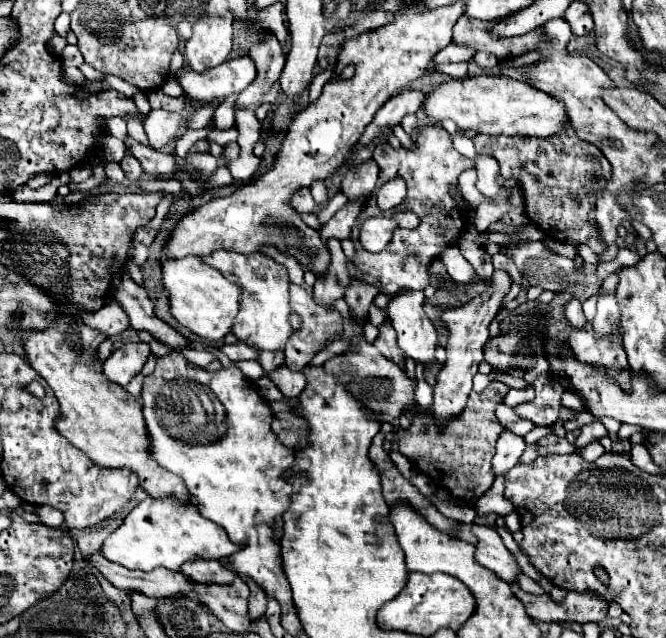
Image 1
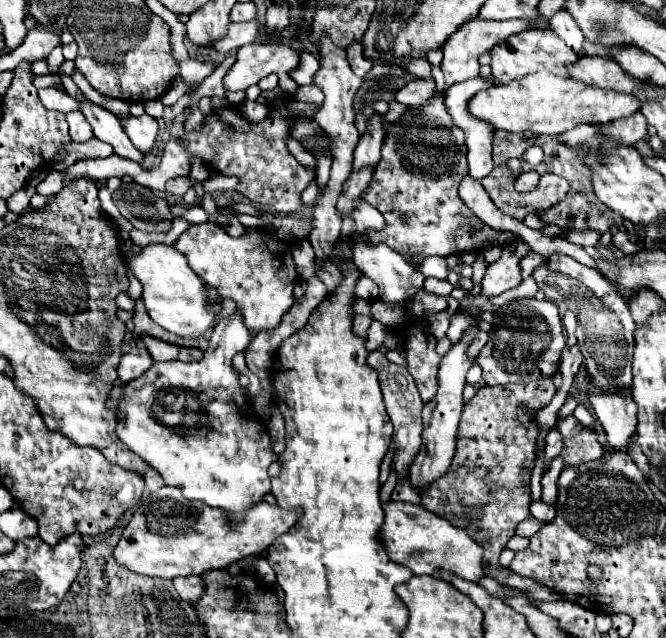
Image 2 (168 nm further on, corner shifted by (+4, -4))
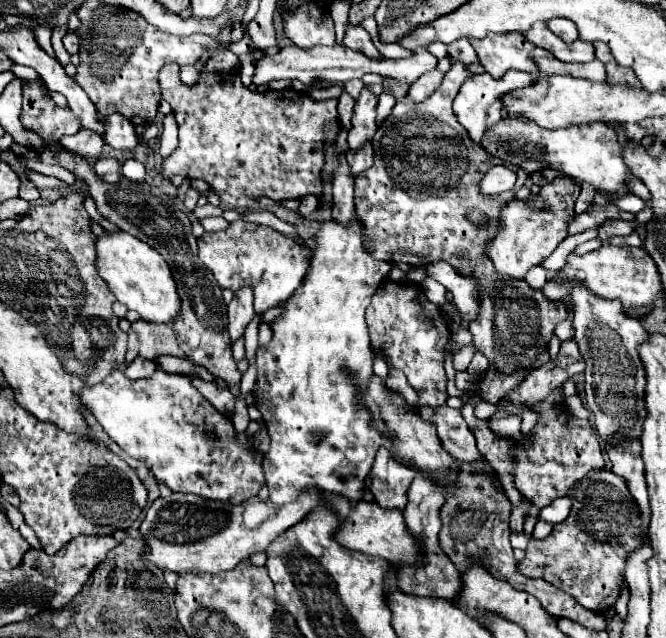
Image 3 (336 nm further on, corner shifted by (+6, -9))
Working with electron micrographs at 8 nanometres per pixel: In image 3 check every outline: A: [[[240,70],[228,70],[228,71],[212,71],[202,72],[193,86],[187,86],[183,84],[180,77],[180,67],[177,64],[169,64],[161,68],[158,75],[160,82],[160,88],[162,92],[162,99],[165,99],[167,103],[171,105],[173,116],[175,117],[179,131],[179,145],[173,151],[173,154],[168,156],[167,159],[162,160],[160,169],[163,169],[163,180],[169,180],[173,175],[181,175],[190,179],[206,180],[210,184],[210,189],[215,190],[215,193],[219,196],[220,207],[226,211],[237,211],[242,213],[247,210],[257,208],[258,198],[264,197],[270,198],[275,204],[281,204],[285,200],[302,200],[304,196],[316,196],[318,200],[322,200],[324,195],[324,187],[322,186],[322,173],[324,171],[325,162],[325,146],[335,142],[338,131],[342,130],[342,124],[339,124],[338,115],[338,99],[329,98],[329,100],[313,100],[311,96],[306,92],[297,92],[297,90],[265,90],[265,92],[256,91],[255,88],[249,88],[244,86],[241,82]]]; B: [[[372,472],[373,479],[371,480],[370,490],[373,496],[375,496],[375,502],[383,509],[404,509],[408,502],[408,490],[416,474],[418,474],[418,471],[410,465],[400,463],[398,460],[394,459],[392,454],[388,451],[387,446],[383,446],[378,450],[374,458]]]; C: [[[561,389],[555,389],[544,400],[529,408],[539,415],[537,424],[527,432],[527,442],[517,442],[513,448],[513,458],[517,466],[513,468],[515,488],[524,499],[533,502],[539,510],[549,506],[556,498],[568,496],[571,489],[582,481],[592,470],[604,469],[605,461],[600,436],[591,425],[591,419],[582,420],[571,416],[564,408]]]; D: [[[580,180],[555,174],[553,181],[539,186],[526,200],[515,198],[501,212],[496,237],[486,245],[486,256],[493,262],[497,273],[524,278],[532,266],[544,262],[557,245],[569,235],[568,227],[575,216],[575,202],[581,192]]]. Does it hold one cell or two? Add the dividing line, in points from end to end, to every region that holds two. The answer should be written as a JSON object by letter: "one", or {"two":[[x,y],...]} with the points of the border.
{"A":"one","B":"one","C":"one","D":"one"}

